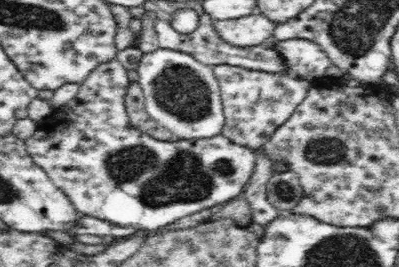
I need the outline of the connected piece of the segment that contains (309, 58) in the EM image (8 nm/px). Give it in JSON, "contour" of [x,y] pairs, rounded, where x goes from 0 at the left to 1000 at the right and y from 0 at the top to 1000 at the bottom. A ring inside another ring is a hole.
{"contour":[[[762,142],[689,150],[684,176],[717,228],[722,270],[714,277],[729,292],[784,311],[815,285],[820,258],[832,243],[805,172]]]}

